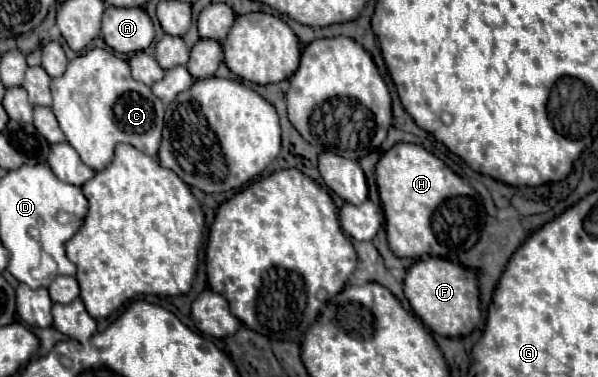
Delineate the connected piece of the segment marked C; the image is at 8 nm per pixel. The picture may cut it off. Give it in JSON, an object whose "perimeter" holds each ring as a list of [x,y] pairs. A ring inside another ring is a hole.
{"perimeter":[[[89,49],[69,61],[63,87],[51,87],[53,113],[67,141],[93,171],[105,169],[113,159],[117,143],[129,143],[145,155],[157,157],[163,131],[165,105],[151,93],[149,85],[131,77],[129,63],[105,49]]]}

